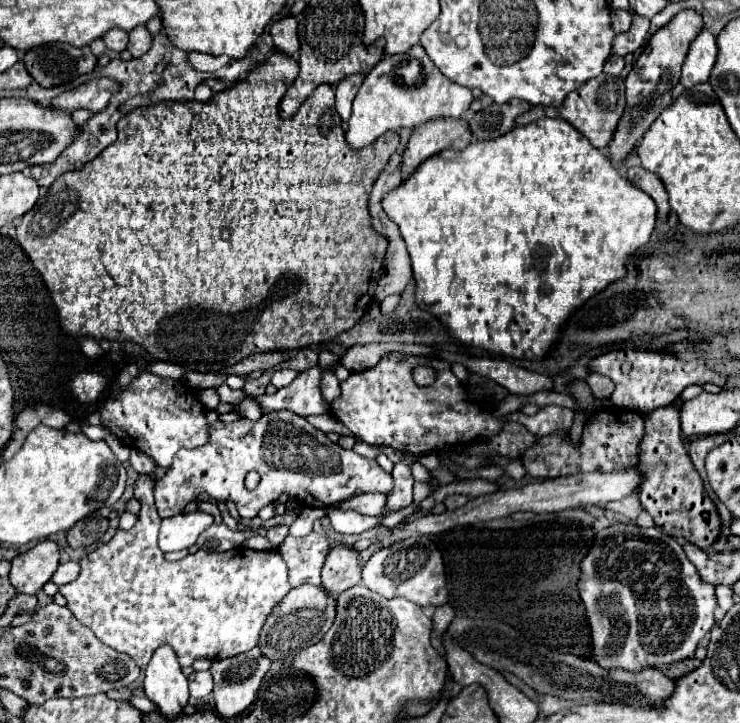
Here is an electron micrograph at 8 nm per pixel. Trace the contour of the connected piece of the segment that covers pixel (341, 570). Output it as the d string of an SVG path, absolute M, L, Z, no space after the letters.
M334 546L322 568L322 586L330 596L338 596L340 592L360 584L362 564L358 560L358 552L348 546Z

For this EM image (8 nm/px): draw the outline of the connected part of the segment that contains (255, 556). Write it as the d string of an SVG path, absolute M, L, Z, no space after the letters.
M144 474L136 482L134 496L142 504L136 526L128 532L118 530L110 542L84 556L80 560L82 572L78 580L60 586L60 592L68 600L66 606L106 646L128 654L140 668L146 668L154 650L164 644L172 646L180 666L192 666L192 662L198 658L222 660L252 650L266 616L272 612L272 606L276 606L290 590L288 568L284 568L284 560L280 560L276 550L256 552L240 546L222 554L198 550L196 554L188 554L178 562L166 562L156 544L162 518L154 506L152 484L154 480Z

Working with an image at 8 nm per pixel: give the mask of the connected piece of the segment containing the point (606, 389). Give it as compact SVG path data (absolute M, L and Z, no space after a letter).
M592 374L592 376L588 376L588 378L586 378L586 382L588 382L588 386L590 386L592 394L594 394L596 398L600 398L600 400L610 398L610 396L612 396L612 392L614 392L614 384L612 384L612 380L608 380L606 376Z

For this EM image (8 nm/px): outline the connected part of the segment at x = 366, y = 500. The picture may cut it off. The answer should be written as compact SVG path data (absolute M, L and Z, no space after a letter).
M358 494L354 498L348 498L340 504L336 504L336 508L340 510L354 510L354 512L360 512L360 514L368 514L368 516L376 516L382 512L386 504L386 494Z

